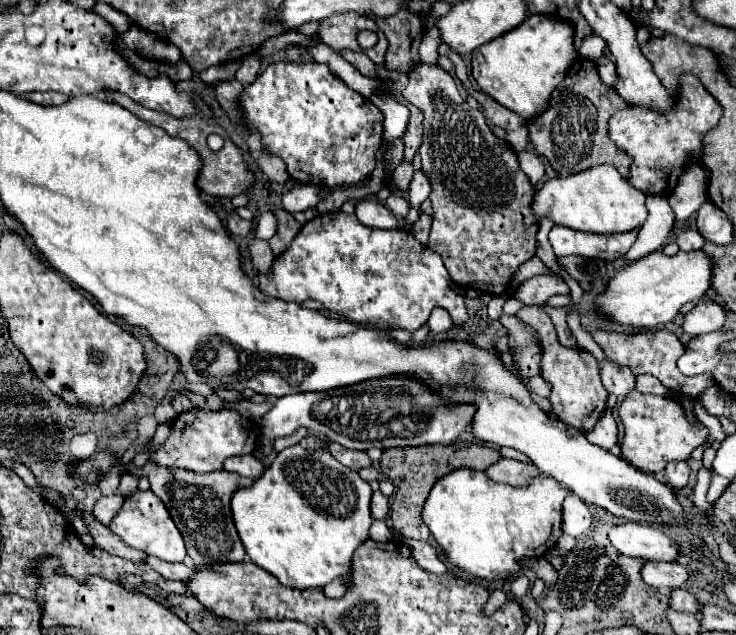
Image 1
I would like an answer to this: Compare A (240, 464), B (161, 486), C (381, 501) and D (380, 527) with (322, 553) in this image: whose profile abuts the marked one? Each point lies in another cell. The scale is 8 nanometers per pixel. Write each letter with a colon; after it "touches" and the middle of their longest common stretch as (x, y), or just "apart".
A: touches (261, 475)
B: touches (233, 518)
C: touches (370, 506)
D: touches (369, 528)

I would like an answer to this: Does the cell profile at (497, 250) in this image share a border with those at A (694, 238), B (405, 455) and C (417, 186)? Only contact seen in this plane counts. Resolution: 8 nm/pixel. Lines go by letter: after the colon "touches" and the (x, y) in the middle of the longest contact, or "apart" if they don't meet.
A: apart
B: apart
C: touches (429, 182)

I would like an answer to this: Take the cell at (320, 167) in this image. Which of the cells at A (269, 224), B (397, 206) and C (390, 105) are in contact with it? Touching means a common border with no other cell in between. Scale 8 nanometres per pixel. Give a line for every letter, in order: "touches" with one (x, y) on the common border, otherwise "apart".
A: apart
B: apart
C: touches (381, 114)

